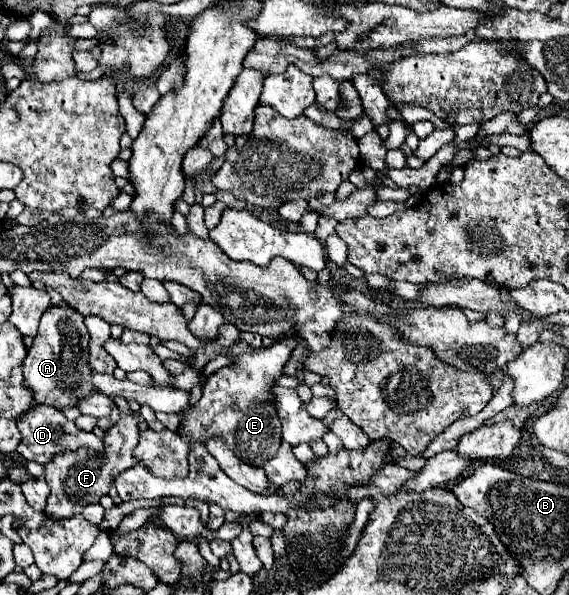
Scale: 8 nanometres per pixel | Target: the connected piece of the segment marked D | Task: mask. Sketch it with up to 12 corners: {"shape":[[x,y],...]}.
{"shape":[[35,406],[17,428],[17,452],[47,464],[59,450],[103,440],[83,432],[57,408]]}

